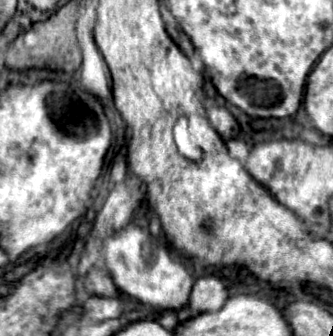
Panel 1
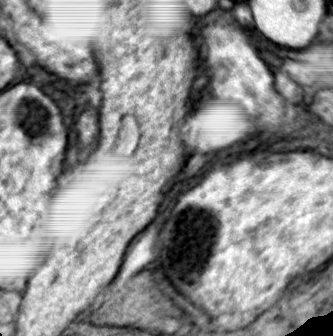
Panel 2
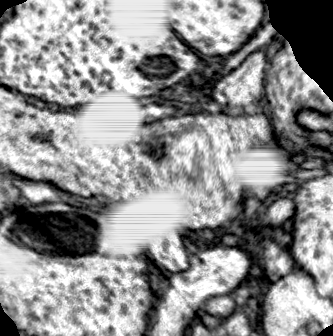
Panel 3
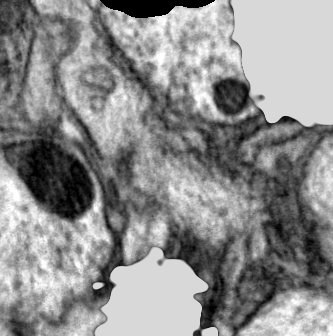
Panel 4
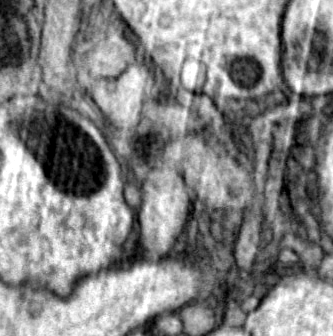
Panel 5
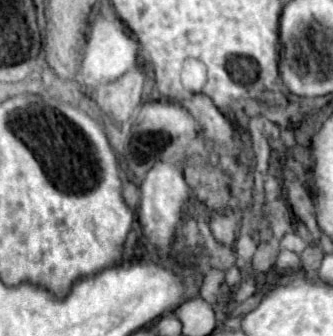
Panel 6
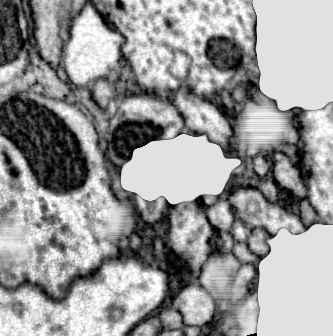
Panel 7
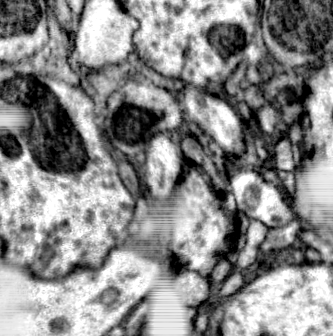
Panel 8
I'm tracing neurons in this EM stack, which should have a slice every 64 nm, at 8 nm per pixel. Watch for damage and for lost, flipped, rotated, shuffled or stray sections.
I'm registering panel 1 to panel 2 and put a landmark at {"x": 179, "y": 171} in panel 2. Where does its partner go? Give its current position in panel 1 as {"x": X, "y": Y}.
{"x": 128, "y": 152}

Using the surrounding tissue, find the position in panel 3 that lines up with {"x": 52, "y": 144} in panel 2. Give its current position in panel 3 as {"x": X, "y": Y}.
{"x": 134, "y": 87}

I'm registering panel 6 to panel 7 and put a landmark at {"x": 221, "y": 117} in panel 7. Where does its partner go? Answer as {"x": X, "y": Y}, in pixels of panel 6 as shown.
{"x": 233, "y": 131}

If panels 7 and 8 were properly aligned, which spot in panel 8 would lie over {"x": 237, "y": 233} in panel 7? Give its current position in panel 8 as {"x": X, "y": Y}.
{"x": 240, "y": 223}

